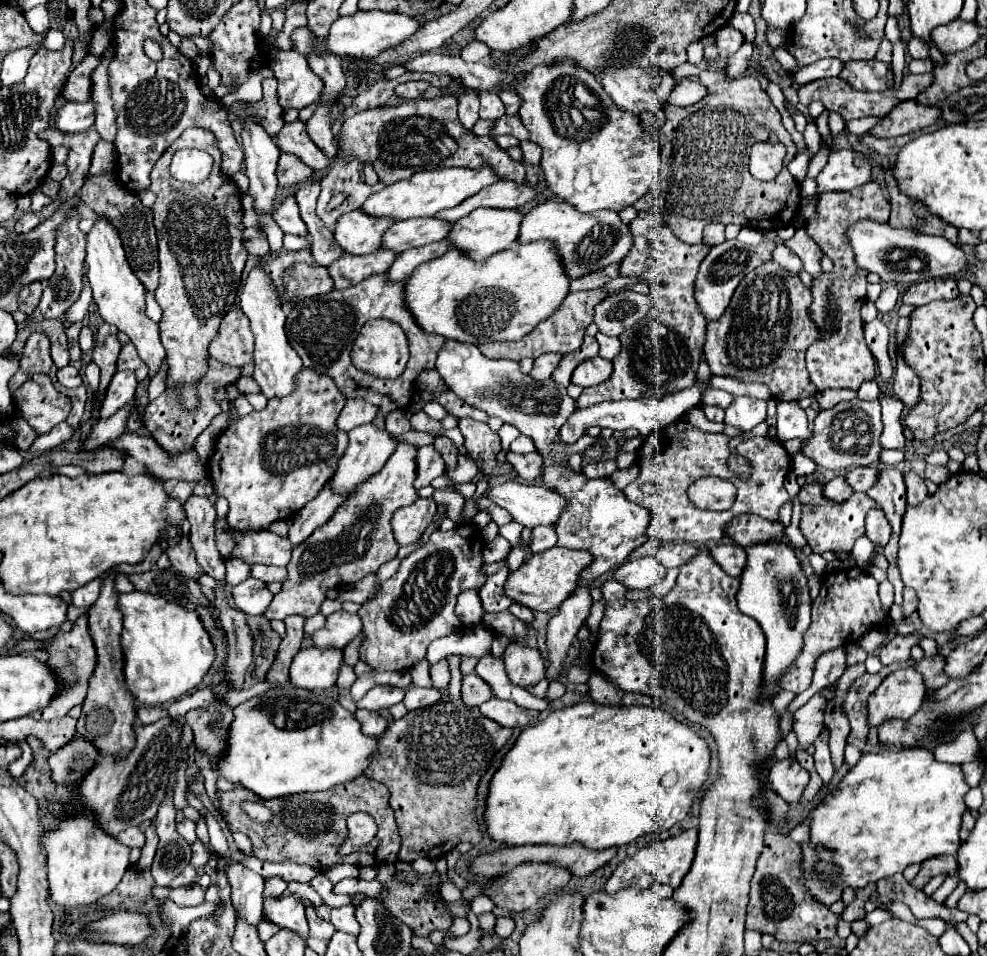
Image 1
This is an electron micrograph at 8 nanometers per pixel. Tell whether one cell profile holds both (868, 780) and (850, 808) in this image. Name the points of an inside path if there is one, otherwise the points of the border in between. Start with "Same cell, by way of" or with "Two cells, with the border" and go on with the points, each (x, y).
Same cell, by way of (864, 795)

